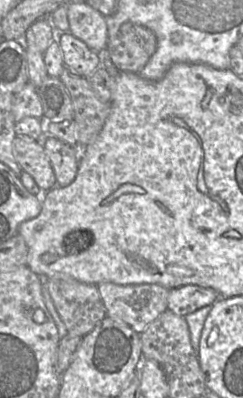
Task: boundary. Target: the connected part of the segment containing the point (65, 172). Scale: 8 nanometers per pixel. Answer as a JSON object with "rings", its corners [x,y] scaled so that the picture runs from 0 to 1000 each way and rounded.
{"rings":[[[189,339],[173,362],[218,422],[230,465],[247,470],[288,465],[321,432],[317,374],[210,339]]]}

